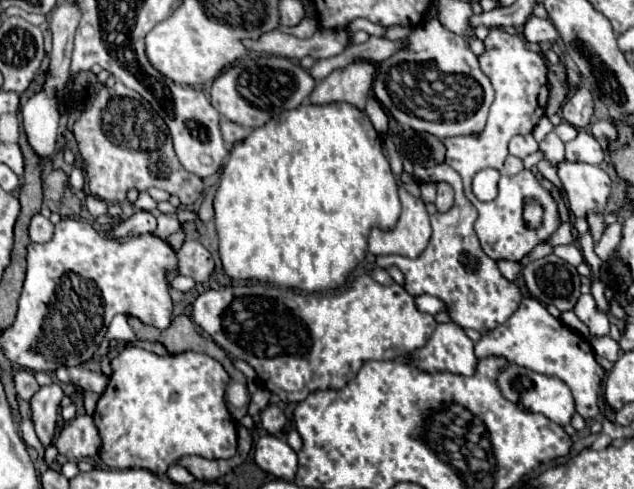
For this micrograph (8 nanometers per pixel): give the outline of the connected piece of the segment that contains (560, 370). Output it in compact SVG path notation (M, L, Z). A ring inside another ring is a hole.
M525 297L519 309L499 327L485 333L475 343L475 355L485 357L503 357L509 363L517 363L535 373L561 379L573 393L575 411L583 419L595 419L599 415L599 389L605 375L605 369L597 363L597 355L585 337L573 333L557 317L553 317L535 297Z

